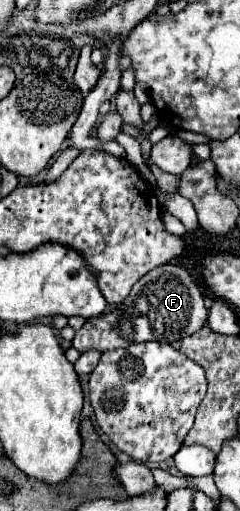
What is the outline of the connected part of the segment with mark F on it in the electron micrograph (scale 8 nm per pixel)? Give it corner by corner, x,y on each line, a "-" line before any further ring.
164,263
150,273
146,273
130,291
124,303
120,303
110,313
102,313
88,319
82,329
76,331
72,347
80,353
96,349
110,351
118,347
130,347
134,343
158,341
174,343
186,337
186,333
198,331
208,319
208,309
204,305
204,295
200,295
198,283
190,277
190,271
178,263

